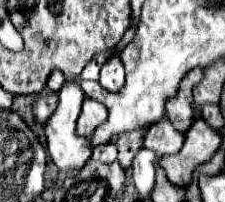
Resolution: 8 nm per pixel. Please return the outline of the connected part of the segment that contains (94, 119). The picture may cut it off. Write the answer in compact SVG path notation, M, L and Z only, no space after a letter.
M85 99L81 115L77 119L77 135L91 137L91 131L95 131L99 123L103 123L103 117L107 117L107 109L99 101Z

